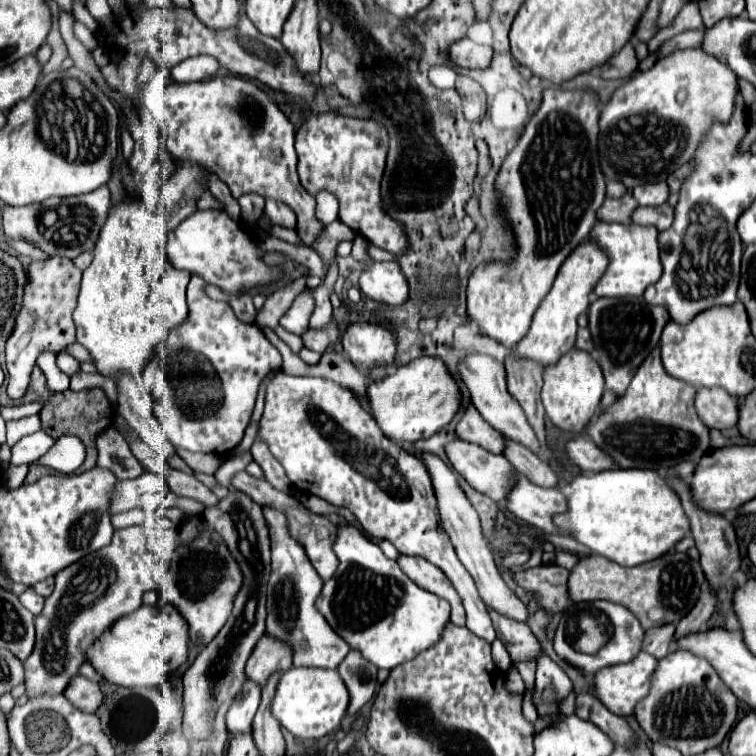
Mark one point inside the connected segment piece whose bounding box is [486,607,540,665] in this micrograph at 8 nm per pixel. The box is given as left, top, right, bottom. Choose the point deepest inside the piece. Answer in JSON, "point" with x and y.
{"point":[519,640]}

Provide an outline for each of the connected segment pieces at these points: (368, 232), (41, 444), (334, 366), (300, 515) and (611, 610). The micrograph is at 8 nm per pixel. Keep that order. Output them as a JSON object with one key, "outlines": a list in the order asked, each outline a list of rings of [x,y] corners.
{"outlines":[[[[334,111],[324,113],[324,115],[308,115],[304,127],[298,129],[296,133],[296,153],[298,153],[298,175],[302,187],[316,197],[320,191],[332,193],[338,203],[340,211],[338,217],[344,225],[348,225],[352,231],[358,235],[366,237],[370,243],[378,245],[380,249],[388,253],[400,253],[406,247],[404,231],[400,231],[400,225],[388,215],[384,215],[384,209],[380,207],[380,175],[384,173],[384,155],[388,149],[388,133],[380,123],[376,121],[366,121],[366,119],[352,119],[352,117],[342,117],[336,115]]],[[[44,431],[26,435],[16,445],[12,445],[10,465],[22,465],[22,463],[28,465],[28,463],[36,461],[38,457],[42,457],[52,445],[54,445],[54,439],[48,437]]],[[[330,351],[324,353],[320,363],[312,367],[310,375],[320,375],[326,379],[332,379],[336,383],[340,383],[342,387],[348,387],[354,393],[366,395],[366,379],[360,375],[360,371],[356,371],[356,367],[352,367],[352,363],[348,363],[348,357]]],[[[246,471],[236,473],[234,479],[232,479],[232,485],[234,485],[236,489],[240,489],[242,493],[248,493],[260,507],[272,507],[272,509],[284,513],[288,533],[304,547],[304,551],[306,551],[310,563],[314,565],[314,569],[318,571],[318,575],[320,575],[324,581],[334,575],[334,571],[336,571],[336,567],[338,567],[338,557],[336,557],[334,551],[332,551],[332,545],[334,545],[334,539],[336,539],[336,525],[334,525],[332,521],[328,521],[328,519],[322,517],[322,515],[310,513],[310,511],[308,511],[302,503],[298,503],[292,495],[272,489],[266,479],[254,479],[254,477],[250,477]]],[[[594,601],[594,609],[602,611],[608,619],[610,619],[610,625],[614,627],[616,635],[614,639],[610,639],[608,645],[600,647],[600,651],[596,655],[586,655],[586,653],[576,653],[568,643],[564,643],[564,653],[562,653],[562,643],[560,643],[560,623],[556,629],[554,637],[554,649],[556,653],[560,655],[560,659],[568,661],[570,665],[578,667],[578,671],[588,671],[590,675],[598,673],[600,669],[604,667],[612,667],[612,665],[620,665],[620,663],[630,663],[640,651],[642,651],[642,641],[644,641],[644,627],[640,625],[640,621],[636,619],[636,615],[632,615],[632,611],[628,611],[626,607],[622,605],[616,605],[616,603],[610,603],[610,601]]]]}

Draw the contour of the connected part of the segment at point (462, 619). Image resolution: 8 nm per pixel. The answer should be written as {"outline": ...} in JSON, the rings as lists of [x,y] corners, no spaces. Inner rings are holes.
{"outline":[[[400,555],[398,559],[400,569],[422,589],[432,591],[434,595],[440,595],[442,599],[446,599],[452,607],[450,613],[450,621],[454,625],[466,625],[466,613],[462,607],[462,599],[460,595],[456,595],[456,589],[452,587],[450,579],[444,575],[444,571],[440,571],[436,565],[430,565],[426,559],[416,559],[410,555]]]}

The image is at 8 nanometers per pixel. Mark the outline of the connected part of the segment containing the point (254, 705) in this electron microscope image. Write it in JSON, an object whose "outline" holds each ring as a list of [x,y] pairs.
{"outline":[[[246,681],[244,695],[240,695],[240,699],[236,699],[236,703],[232,703],[228,711],[228,731],[232,735],[252,733],[252,719],[258,711],[258,705],[260,705],[260,687],[256,687],[256,683]]]}

